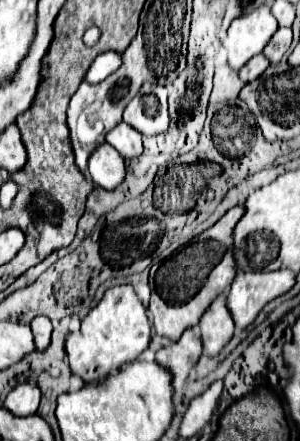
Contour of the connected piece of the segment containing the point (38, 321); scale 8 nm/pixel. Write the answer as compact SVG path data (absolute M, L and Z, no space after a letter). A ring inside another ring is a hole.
M35 316L31 320L31 332L33 332L33 338L35 338L35 348L37 350L45 350L49 346L49 340L51 340L51 320L47 316Z

